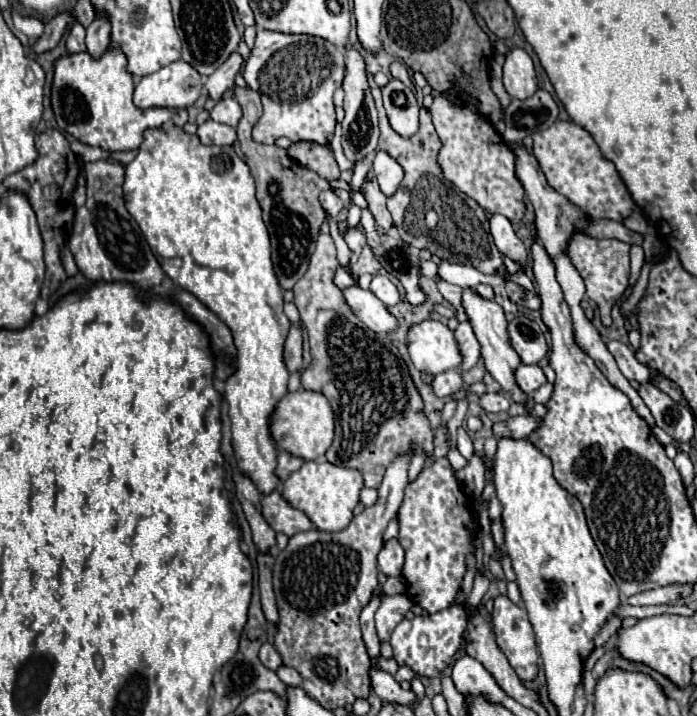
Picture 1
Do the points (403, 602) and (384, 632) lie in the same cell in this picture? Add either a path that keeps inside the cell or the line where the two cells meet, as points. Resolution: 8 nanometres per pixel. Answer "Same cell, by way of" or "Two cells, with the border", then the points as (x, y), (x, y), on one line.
Same cell, by way of (383, 610), (381, 626)

